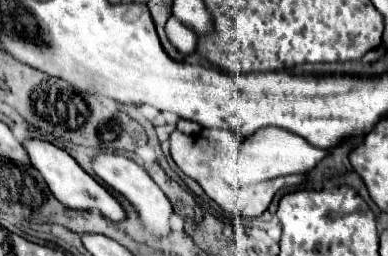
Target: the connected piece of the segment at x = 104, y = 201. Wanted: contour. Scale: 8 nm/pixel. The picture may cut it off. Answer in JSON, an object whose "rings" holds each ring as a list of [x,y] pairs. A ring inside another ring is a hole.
{"rings":[[[39,138],[25,140],[23,148],[27,150],[31,166],[43,176],[43,180],[51,188],[53,196],[61,204],[65,204],[67,208],[73,208],[73,210],[103,210],[103,218],[113,220],[113,222],[119,222],[119,220],[125,218],[125,212],[123,212],[121,204],[101,184],[97,184],[87,172],[83,172],[81,166],[65,150],[53,146],[45,140],[39,140]]]}

